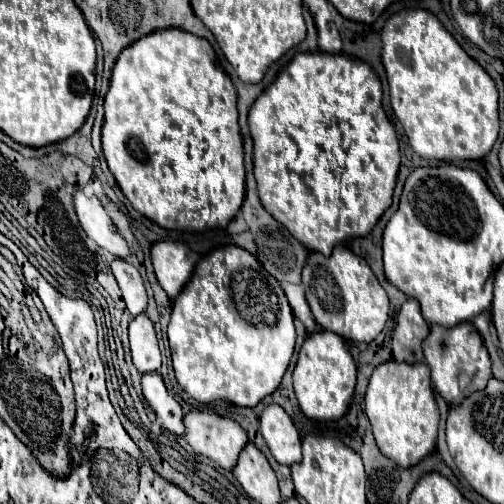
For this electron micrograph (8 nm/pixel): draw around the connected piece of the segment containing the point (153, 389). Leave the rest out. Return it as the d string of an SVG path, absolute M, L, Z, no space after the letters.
M144 374L142 376L142 392L166 430L170 430L172 434L186 432L184 422L182 422L182 418L184 418L182 406L168 394L160 374Z

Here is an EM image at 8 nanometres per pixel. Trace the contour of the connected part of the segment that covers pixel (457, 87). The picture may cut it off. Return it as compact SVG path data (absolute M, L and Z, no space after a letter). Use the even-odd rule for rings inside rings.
M402 10L392 16L382 30L382 44L392 110L402 122L412 150L428 160L482 160L492 150L500 130L498 90L490 74L472 60L440 20L426 10Z

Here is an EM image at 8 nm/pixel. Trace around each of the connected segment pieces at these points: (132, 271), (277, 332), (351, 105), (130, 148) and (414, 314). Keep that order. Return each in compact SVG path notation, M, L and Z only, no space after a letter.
M120 258L110 262L112 274L116 276L116 282L122 290L122 298L126 302L126 308L132 316L138 316L146 310L148 304L148 296L146 296L146 288L142 282L140 272L130 264L130 262L120 262Z
M226 245L204 256L198 262L190 282L172 304L168 342L174 374L186 394L198 402L228 400L236 406L256 406L264 396L278 388L290 364L294 340L294 314L284 290L256 258L240 246Z
M328 52L296 54L294 60L288 64L288 68L284 68L278 74L278 78L252 104L250 114L248 114L248 124L250 124L250 132L252 132L252 140L254 140L254 176L258 182L260 202L310 252L320 252L320 254L328 256L334 246L345 244L346 239L362 238L362 236L370 234L370 230L374 228L378 218L392 204L392 192L394 192L398 168L400 168L400 144L398 144L398 134L382 108L380 78L372 70L372 66L368 66L366 62L362 62L358 58L348 58L344 54L328 54Z
M166 28L158 30L154 34L148 34L146 38L140 38L122 54L118 56L118 62L112 70L112 80L110 80L110 90L104 100L104 126L102 126L102 150L108 162L110 172L114 174L120 190L124 196L130 200L134 210L138 210L142 216L150 218L162 228L170 230L188 230L188 232L202 232L206 228L226 228L228 222L238 214L242 200L244 200L244 190L246 190L246 174L244 174L244 148L242 148L242 134L238 126L238 108L236 108L236 88L230 80L230 76L222 70L218 64L218 58L210 46L208 40L194 36L190 32L178 30L178 28Z
M414 298L406 300L398 312L396 328L392 334L392 358L396 362L418 364L424 360L422 342L428 334L428 322L420 314L420 306Z

